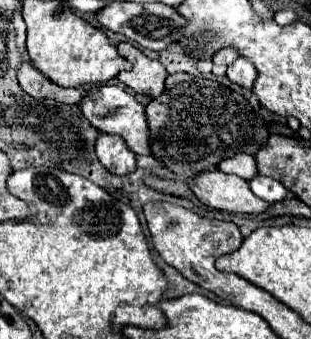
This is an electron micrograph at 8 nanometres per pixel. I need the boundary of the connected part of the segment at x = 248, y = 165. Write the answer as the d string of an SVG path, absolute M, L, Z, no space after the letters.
M241 153L241 155L235 155L235 157L231 157L231 159L221 161L221 163L217 165L217 169L225 171L225 173L235 173L235 175L247 179L247 181L251 181L251 179L259 173L255 159L253 159L251 155L243 155L243 153Z

